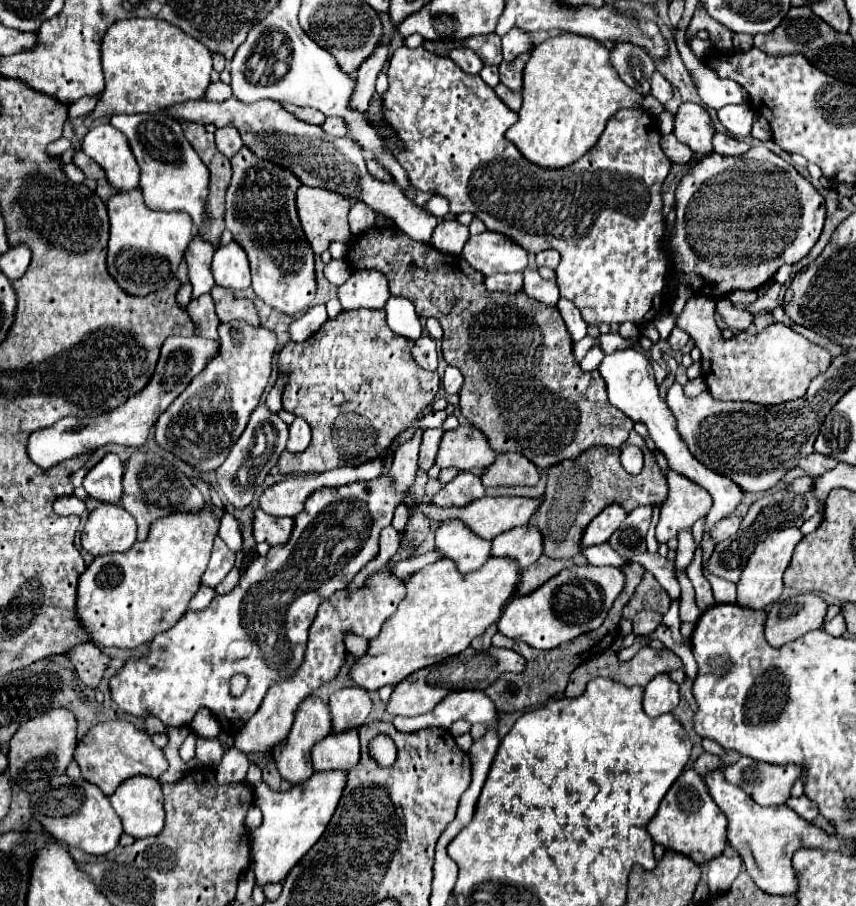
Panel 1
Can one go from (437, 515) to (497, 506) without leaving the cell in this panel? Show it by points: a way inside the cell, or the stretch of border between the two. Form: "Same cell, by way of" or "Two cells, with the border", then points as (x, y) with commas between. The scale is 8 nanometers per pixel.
Same cell, by way of (467, 513)

